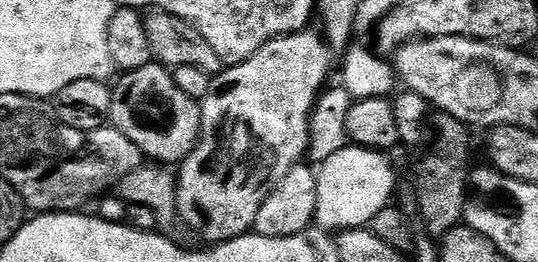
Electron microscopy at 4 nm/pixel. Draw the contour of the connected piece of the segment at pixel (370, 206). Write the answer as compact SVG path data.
M342 152L329 158L328 164L322 165L316 171L317 175L317 217L316 225L325 230L340 232L342 230L356 230L365 228L372 223L385 207L390 205L389 197L393 194L393 170L389 166L353 166L357 158L350 152Z

